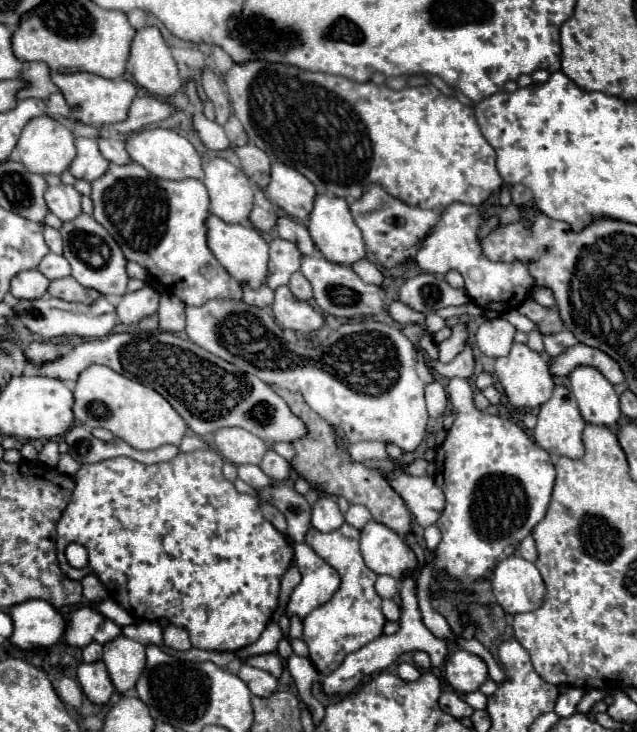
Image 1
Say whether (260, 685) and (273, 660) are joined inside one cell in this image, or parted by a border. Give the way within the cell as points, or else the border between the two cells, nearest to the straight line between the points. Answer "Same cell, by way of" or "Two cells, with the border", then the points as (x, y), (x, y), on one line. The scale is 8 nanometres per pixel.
Two cells, with the border (245, 663), (254, 666), (254, 668), (260, 668), (260, 670), (266, 670), (266, 672), (270, 672), (272, 676), (279, 679)

